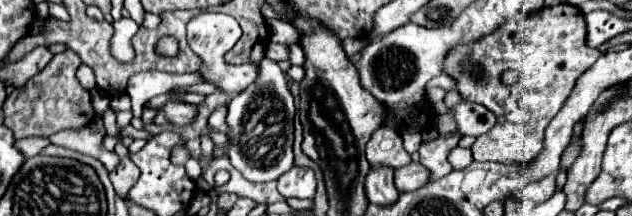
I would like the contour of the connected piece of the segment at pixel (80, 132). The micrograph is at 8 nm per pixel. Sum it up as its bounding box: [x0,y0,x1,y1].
[49,118,119,172]

